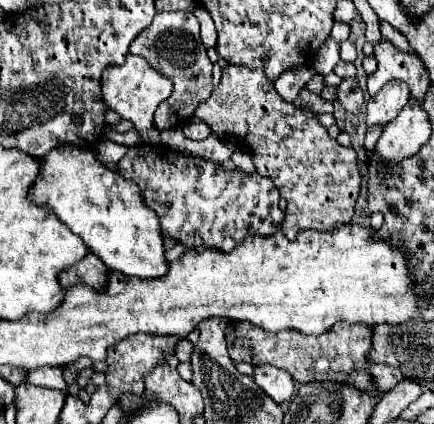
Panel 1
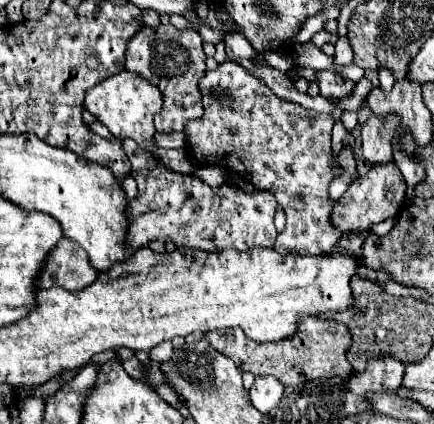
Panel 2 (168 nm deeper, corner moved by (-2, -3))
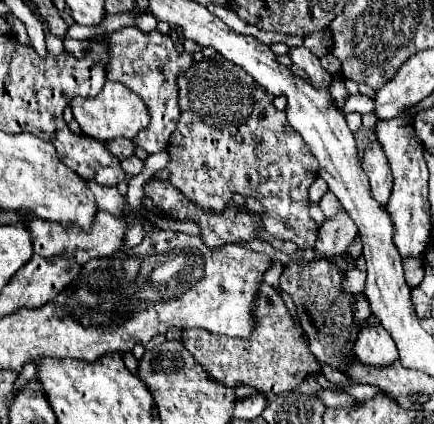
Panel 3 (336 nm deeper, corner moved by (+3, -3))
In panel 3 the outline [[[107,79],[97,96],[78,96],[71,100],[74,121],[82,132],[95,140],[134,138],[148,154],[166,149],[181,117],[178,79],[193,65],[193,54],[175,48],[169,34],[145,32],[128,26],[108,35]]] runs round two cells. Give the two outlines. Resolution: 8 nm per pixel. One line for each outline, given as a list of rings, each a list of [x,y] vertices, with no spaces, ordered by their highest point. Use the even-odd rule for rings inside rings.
[[[128,26],[111,33],[107,40],[109,56],[108,62],[105,63],[107,79],[126,85],[135,92],[136,96],[143,99],[151,115],[149,125],[135,136],[136,145],[148,154],[166,149],[181,117],[178,79],[180,74],[193,65],[194,53],[185,50],[179,53],[169,34],[161,34],[154,30],[145,32],[136,26]]]
[[[108,80],[97,96],[78,96],[71,100],[74,121],[81,126],[82,132],[95,140],[113,140],[115,138],[135,138],[141,130],[149,125],[151,119],[143,99],[126,85]]]

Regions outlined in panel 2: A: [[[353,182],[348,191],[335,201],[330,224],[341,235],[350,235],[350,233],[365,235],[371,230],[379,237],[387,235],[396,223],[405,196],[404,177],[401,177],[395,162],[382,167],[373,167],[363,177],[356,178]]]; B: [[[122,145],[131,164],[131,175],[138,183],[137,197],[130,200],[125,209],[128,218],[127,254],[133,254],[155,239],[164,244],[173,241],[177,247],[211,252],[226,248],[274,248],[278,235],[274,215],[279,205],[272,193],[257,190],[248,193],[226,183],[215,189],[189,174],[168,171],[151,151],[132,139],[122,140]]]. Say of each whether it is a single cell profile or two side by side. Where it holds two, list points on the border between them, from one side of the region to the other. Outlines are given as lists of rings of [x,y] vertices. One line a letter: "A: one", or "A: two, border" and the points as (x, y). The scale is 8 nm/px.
A: two, border (396, 216), (388, 216), (376, 222), (370, 230)
B: one

